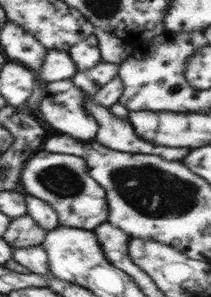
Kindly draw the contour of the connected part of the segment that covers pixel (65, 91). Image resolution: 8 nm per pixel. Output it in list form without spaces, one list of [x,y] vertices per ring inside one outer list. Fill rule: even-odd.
[[[67,79],[45,83],[44,91],[46,95],[38,109],[46,123],[76,140],[95,140],[98,122],[85,108],[84,90]]]

